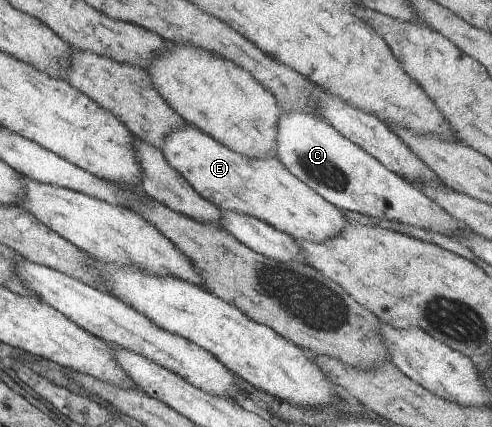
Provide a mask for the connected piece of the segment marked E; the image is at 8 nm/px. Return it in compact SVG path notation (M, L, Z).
M190 125L164 138L161 151L172 168L178 171L204 199L214 203L222 212L233 211L262 220L278 231L290 235L296 241L304 239L324 243L336 237L346 224L343 211L339 211L302 179L291 174L276 157L256 159L236 153Z

